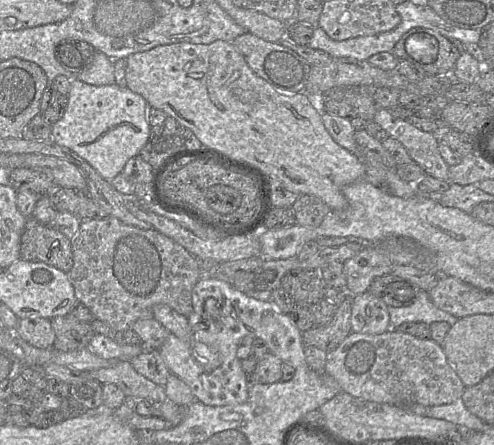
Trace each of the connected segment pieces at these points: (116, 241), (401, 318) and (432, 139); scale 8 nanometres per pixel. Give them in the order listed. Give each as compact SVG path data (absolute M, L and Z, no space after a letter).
M115 217L83 220L71 239L73 267L68 272L77 300L89 308L94 318L107 323L115 331L125 331L138 319L153 318L153 308L165 304L183 316L193 311L192 290L202 277L201 264L182 245L154 228L141 229L127 225Z
M420 290L415 301L407 307L395 308L387 306L389 314L388 332L397 330L403 323L423 322L428 325L434 322L446 322L450 326L458 321L455 316L437 308L428 294Z
M378 107L372 121L406 148L411 159L423 169L424 174L448 181L450 166L439 152L437 134L420 130L407 120L394 117L388 109L382 107Z

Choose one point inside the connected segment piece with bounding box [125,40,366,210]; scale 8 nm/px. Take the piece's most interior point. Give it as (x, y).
(210, 89)

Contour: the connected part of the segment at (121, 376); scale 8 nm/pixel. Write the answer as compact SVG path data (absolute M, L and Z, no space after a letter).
M118 361L109 367L82 371L89 371L90 378L102 384L117 385L126 396L142 397L156 402L168 400L164 386L138 373L130 361Z

